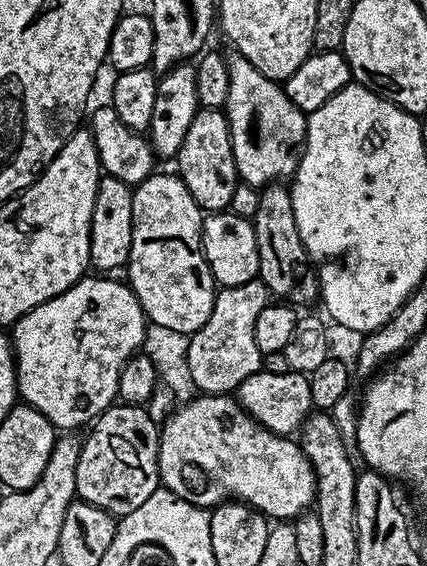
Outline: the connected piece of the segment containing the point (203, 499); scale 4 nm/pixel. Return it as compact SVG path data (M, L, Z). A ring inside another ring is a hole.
M198 394L191 400L183 403L181 406L175 407L173 413L161 425L160 435L158 438L158 475L160 477L161 487L169 490L172 494L176 494L180 498L184 498L188 502L192 502L198 508L213 510L219 504L230 501L238 501L257 508L263 516L273 518L278 522L290 522L302 515L315 503L318 483L314 480L314 467L308 462L308 458L302 453L301 447L297 443L294 444L293 439L287 438L285 435L277 432L270 432L263 424L253 420L250 413L238 403L237 399L230 394Z

